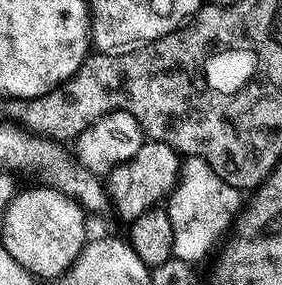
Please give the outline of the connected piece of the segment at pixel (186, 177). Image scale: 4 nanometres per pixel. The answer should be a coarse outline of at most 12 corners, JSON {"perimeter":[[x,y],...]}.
{"perimeter":[[185,156],[164,207],[174,258],[223,242],[243,192],[206,159]]}

